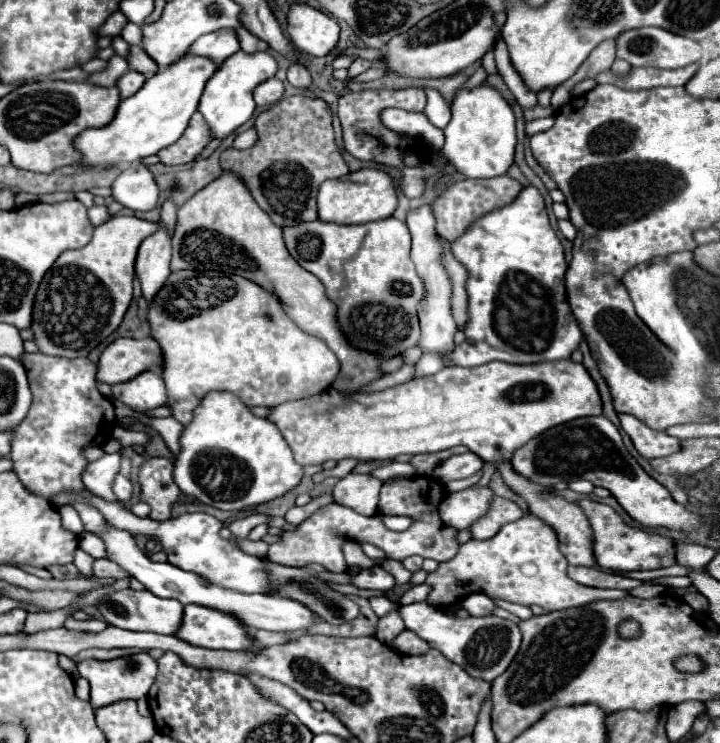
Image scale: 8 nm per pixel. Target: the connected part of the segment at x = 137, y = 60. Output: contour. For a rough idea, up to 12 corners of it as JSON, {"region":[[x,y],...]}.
{"region":[[130,45],[130,69],[154,75],[158,65],[142,53],[138,45]]}

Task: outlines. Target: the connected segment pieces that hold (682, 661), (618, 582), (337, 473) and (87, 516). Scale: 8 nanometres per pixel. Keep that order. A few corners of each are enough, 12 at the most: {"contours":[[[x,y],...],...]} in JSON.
{"contours":[[[682,655],[676,661],[678,671],[700,673],[704,661],[696,655]],[[569,566],[576,583],[634,589],[642,581],[591,567]],[[340,459],[326,475],[342,479],[350,473],[356,459]],[[76,503],[76,511],[88,533],[102,535],[106,529],[98,509]]]}

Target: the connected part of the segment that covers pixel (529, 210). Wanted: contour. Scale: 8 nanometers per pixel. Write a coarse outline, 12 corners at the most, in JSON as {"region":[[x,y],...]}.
{"region":[[536,187],[452,243],[450,359],[568,359],[582,331]]}

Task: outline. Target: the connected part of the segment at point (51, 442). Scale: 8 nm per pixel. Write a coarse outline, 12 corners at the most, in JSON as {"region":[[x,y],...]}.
{"region":[[24,353],[10,459],[42,497],[84,489],[116,425],[88,357]]}

